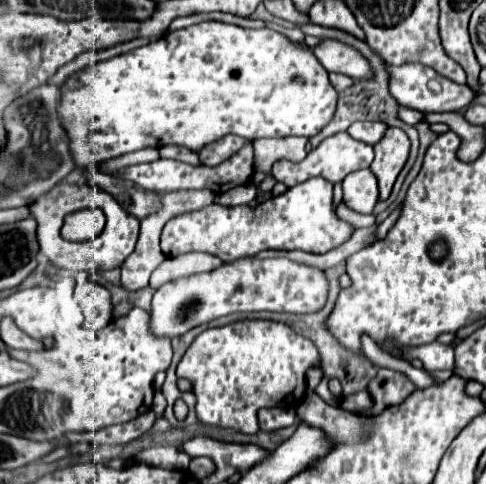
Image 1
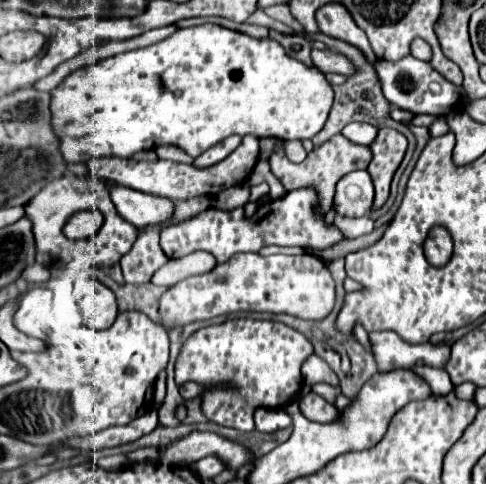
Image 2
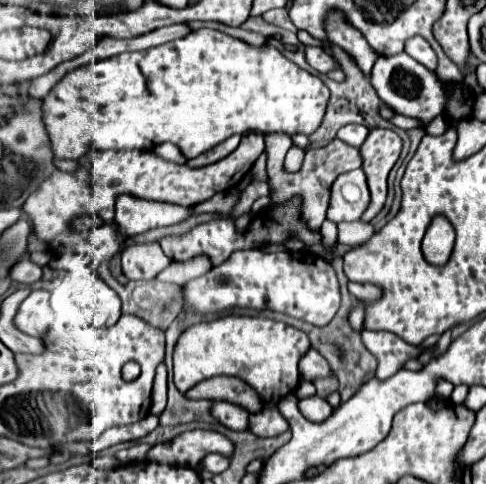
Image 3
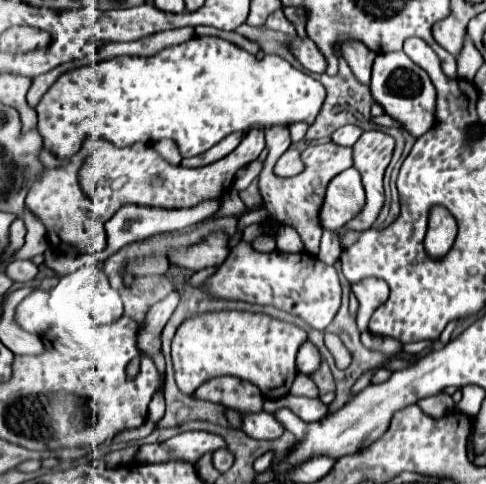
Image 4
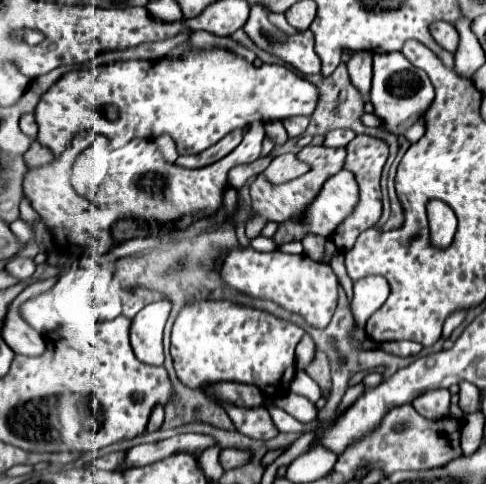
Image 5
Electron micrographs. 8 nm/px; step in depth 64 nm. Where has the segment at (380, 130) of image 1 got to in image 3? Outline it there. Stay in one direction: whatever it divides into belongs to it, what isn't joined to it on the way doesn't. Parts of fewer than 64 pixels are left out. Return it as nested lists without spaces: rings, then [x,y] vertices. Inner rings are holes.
[[[348,124],[348,126],[344,126],[336,136],[338,136],[340,140],[344,140],[346,144],[350,144],[350,146],[360,146],[360,144],[368,138],[368,134],[370,134],[370,130],[368,130],[366,126]]]

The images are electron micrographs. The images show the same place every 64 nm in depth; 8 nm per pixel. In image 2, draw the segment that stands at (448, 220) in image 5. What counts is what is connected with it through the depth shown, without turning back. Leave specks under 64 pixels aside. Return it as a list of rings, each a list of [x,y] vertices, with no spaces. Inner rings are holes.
[[[434,228],[428,242],[424,242],[424,254],[432,266],[444,266],[452,256],[452,238],[444,228]]]

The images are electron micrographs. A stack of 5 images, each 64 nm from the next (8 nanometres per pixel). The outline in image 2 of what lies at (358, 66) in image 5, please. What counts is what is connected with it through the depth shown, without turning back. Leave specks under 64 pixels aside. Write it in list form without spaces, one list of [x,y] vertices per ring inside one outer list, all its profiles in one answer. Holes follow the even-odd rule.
[[[330,2],[330,4],[324,4],[322,8],[318,8],[316,22],[324,34],[348,40],[350,44],[356,44],[362,52],[366,52],[366,56],[370,60],[376,58],[376,56],[372,56],[372,48],[368,44],[368,38],[364,36],[364,32],[360,32],[360,28],[352,20],[350,12],[342,4]]]

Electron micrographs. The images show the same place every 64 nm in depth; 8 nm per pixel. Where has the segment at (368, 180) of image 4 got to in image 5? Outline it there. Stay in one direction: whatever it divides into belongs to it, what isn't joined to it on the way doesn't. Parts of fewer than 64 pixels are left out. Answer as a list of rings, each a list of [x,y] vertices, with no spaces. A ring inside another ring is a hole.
[[[360,134],[356,136],[348,146],[348,160],[346,160],[346,170],[354,172],[356,176],[356,182],[360,186],[360,202],[356,206],[356,210],[352,212],[352,216],[348,216],[338,228],[336,228],[336,238],[332,234],[332,240],[336,242],[338,250],[346,252],[352,248],[352,244],[356,242],[356,238],[360,236],[360,232],[372,228],[380,214],[382,214],[382,192],[380,192],[380,176],[382,176],[382,168],[386,164],[386,158],[388,158],[388,144],[386,140],[382,138],[374,138],[374,136],[368,136],[368,134]]]

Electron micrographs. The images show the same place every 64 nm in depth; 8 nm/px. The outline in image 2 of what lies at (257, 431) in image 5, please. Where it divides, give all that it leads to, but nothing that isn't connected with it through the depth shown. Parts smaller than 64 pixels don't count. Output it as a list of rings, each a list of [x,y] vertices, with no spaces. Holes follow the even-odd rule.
[[[258,408],[254,414],[256,430],[260,432],[276,432],[292,426],[292,418],[282,408]]]

